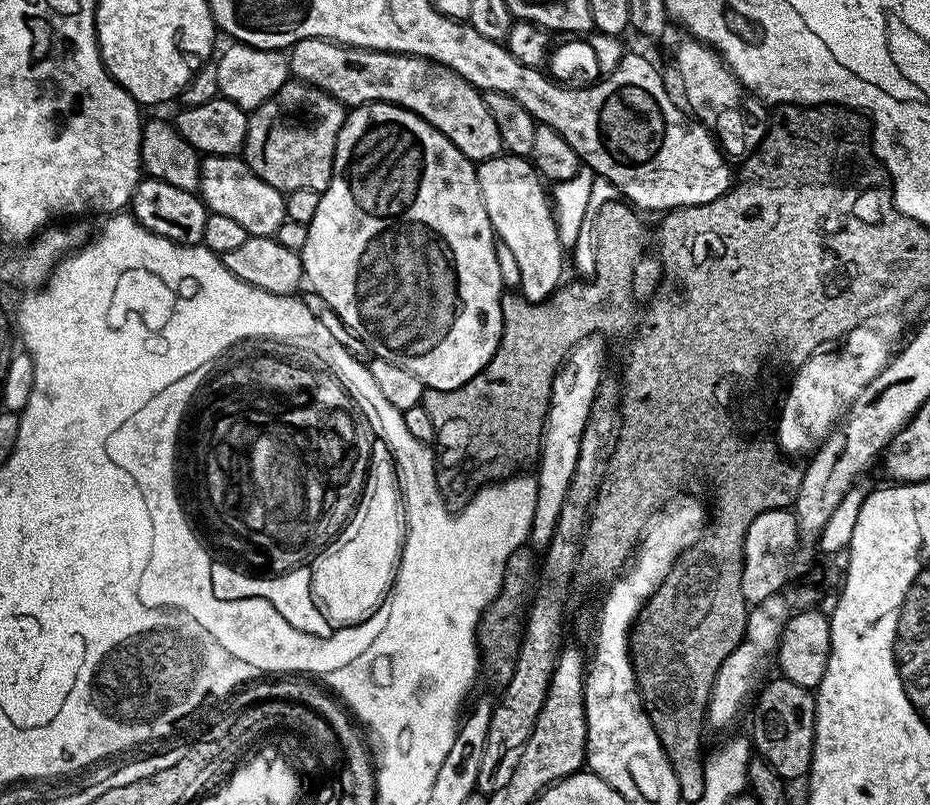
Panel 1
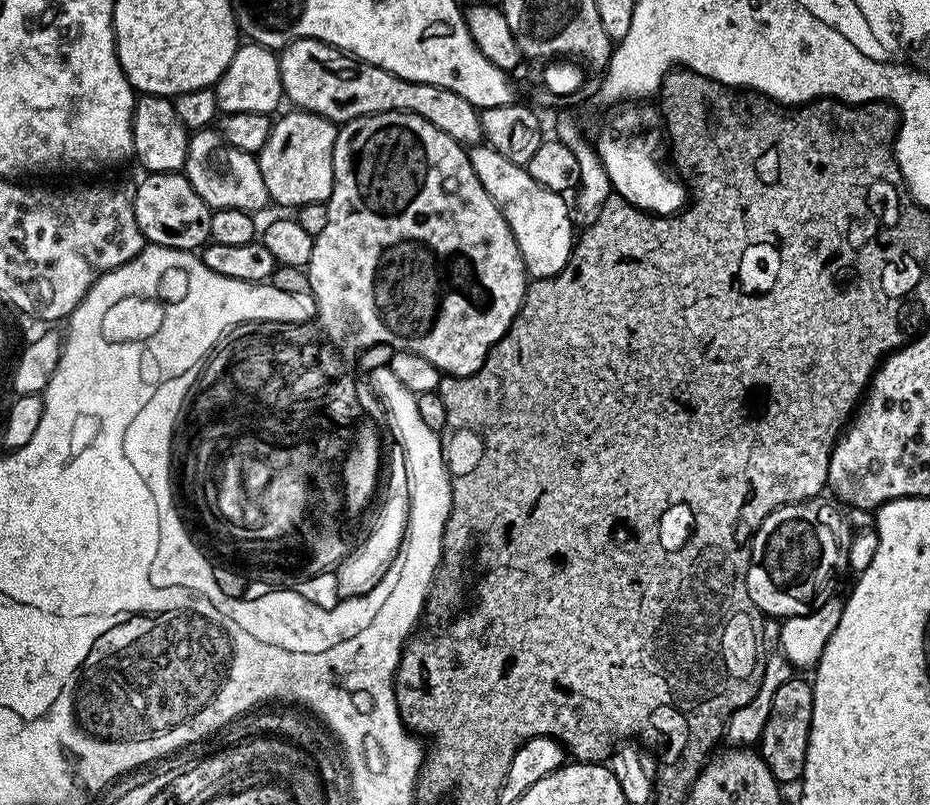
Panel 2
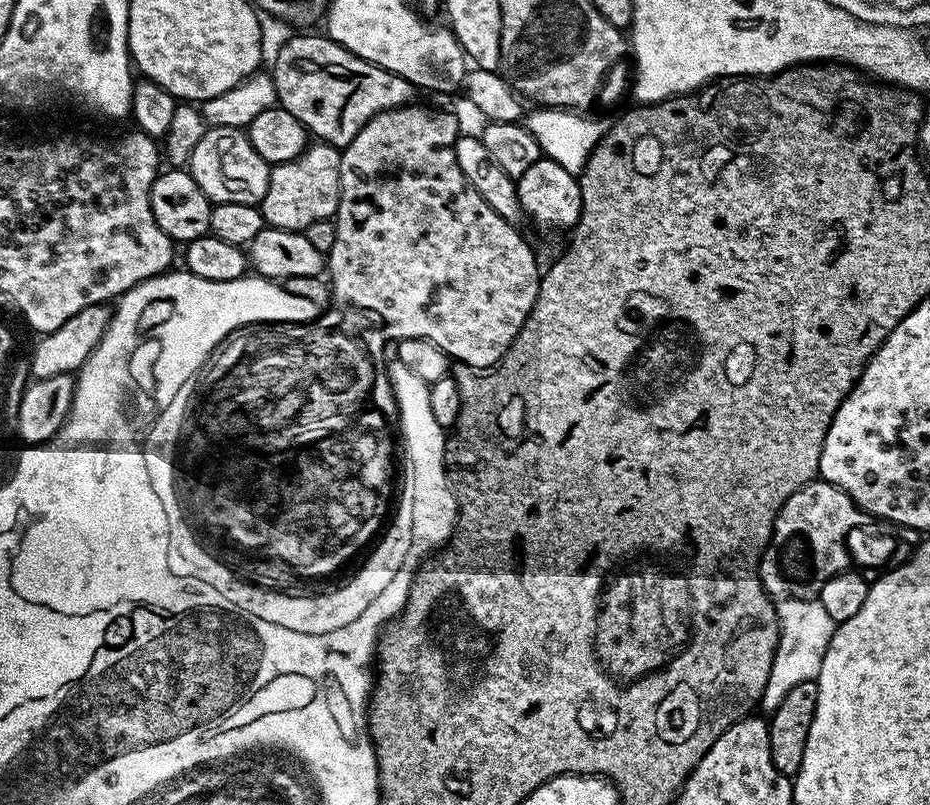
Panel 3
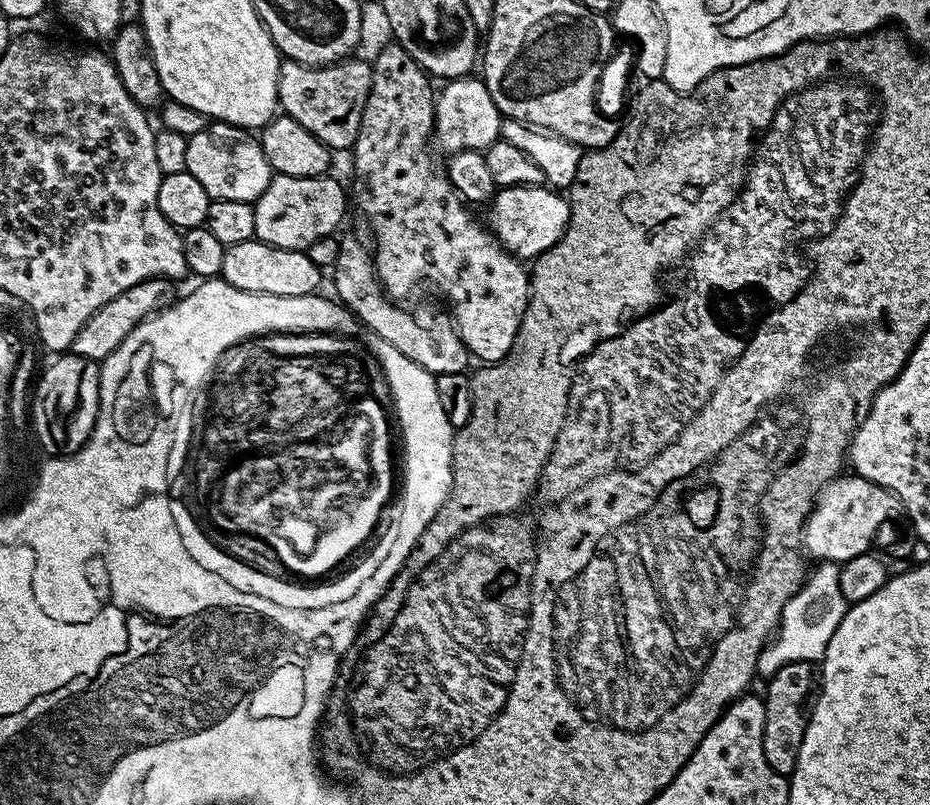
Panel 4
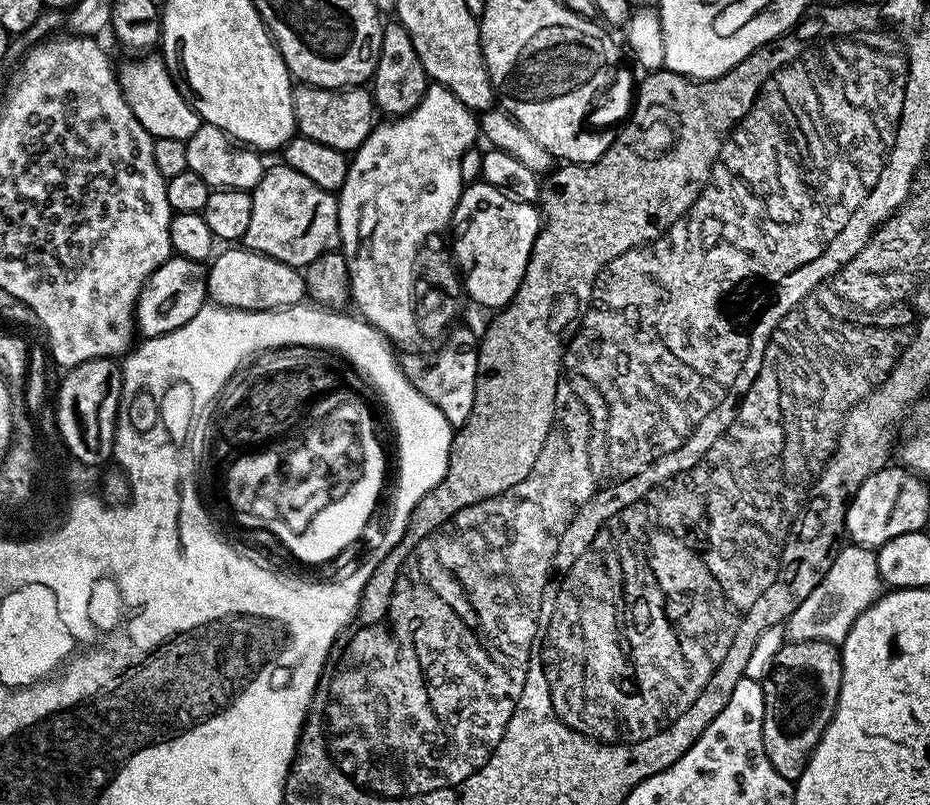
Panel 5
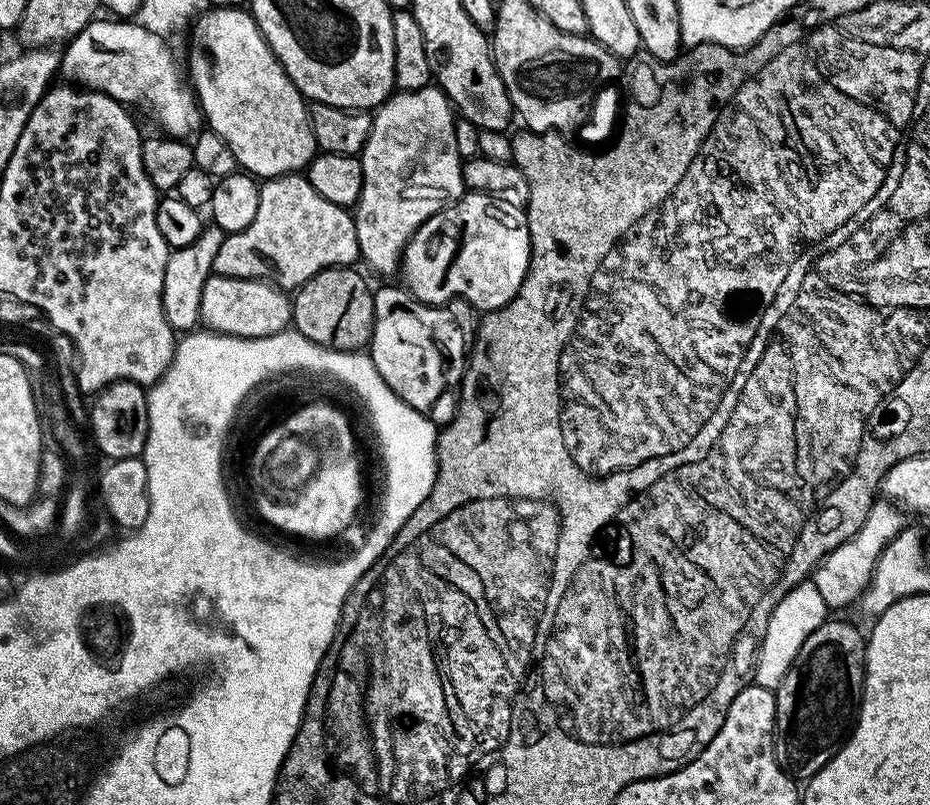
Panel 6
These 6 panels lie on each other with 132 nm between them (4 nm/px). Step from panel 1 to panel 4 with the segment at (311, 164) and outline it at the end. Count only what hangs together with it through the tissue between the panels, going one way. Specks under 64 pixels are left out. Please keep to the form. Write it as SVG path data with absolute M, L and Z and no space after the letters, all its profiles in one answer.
M273 175L270 186L254 202L255 239L282 250L303 252L314 242L333 235L344 220L346 188L332 177Z

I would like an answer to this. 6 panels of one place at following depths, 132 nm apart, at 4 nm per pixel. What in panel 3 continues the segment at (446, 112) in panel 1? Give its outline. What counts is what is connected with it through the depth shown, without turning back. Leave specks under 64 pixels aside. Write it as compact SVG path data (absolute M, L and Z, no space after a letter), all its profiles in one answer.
M296 34L276 52L270 75L279 107L285 108L317 141L344 149L379 112L403 108L414 93L406 78L358 58L327 35Z

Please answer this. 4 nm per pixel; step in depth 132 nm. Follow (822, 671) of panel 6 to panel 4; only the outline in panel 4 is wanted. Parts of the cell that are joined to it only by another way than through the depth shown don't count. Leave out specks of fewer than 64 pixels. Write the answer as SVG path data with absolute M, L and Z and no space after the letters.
M792 661L766 680L768 696L763 697L766 726L762 734L762 750L766 754L766 762L770 762L774 771L785 778L791 777L796 768L808 717L818 692L818 672L812 668L815 667L809 662Z

